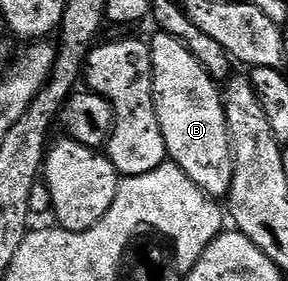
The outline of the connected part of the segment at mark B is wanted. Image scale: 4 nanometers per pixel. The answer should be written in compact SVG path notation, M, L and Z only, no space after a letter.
M160 31L154 34L153 41L148 42L153 68L153 102L168 160L181 168L210 197L224 198L233 182L233 151L229 143L222 90L182 41Z

